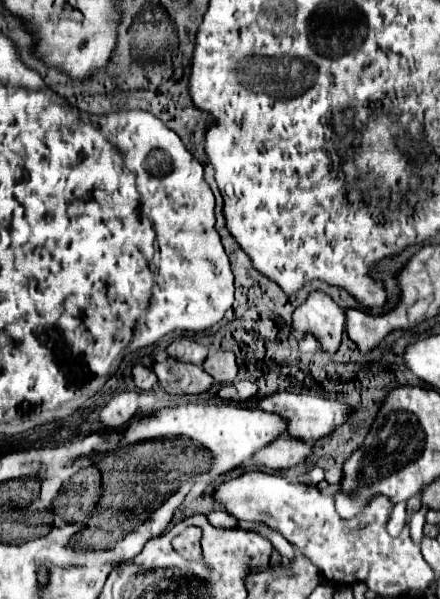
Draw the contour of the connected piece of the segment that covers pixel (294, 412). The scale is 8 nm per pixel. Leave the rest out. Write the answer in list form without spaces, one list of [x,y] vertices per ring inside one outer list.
[[[273,393],[265,397],[257,397],[253,407],[261,407],[263,411],[277,411],[277,415],[285,415],[285,419],[289,419],[287,433],[299,441],[313,441],[323,435],[329,435],[353,411],[345,403],[337,403],[337,401],[329,401],[329,399],[313,397],[313,395],[295,395],[295,393]]]

